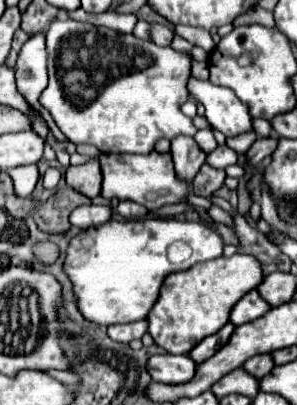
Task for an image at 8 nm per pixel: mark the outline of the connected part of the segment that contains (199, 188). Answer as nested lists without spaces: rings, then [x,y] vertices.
[[[204,164],[204,166],[200,168],[200,172],[196,174],[194,182],[192,182],[194,194],[196,194],[196,196],[210,198],[218,188],[222,188],[224,178],[226,178],[226,172],[224,172],[224,170],[216,170],[216,168],[212,168],[210,164]]]

